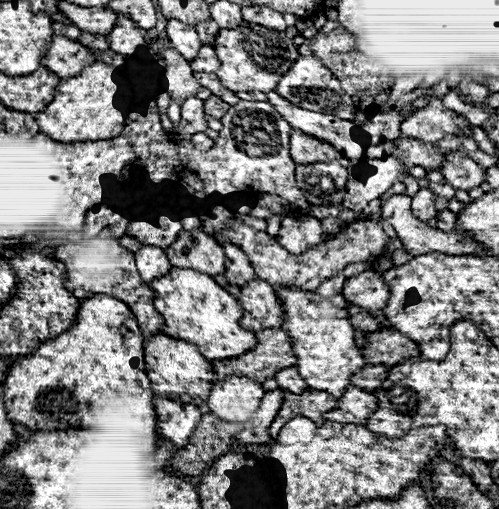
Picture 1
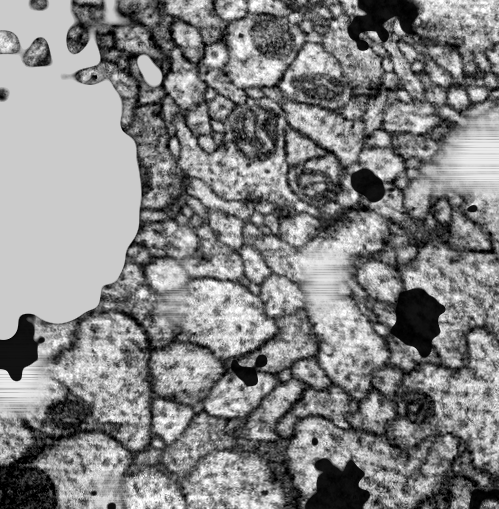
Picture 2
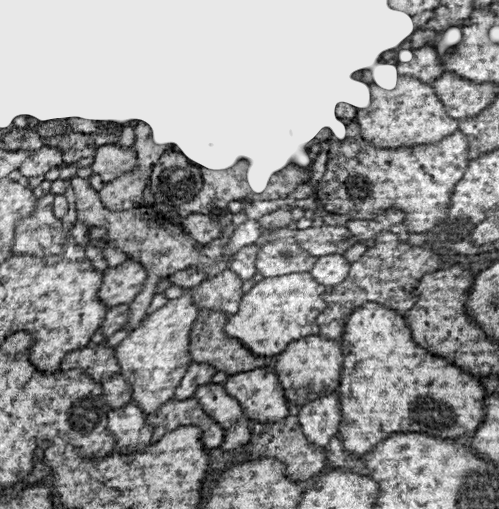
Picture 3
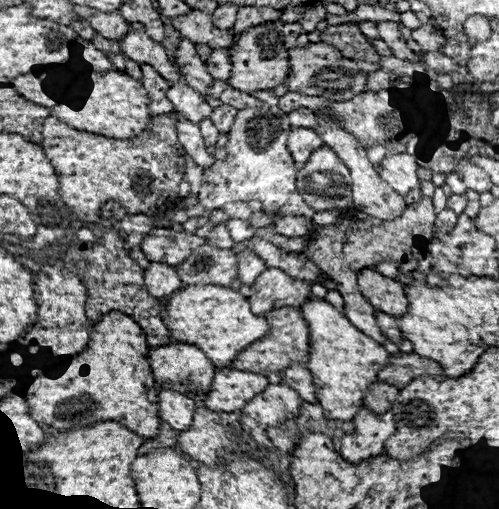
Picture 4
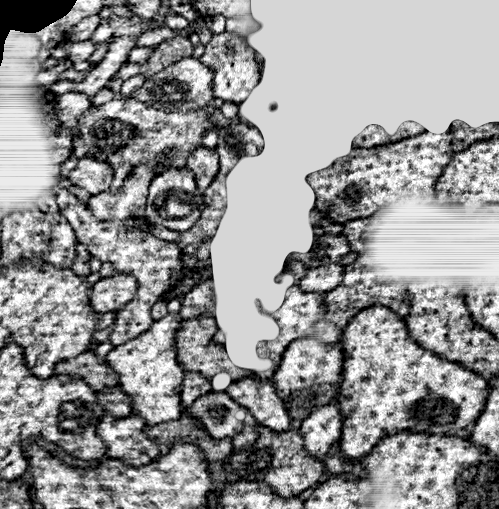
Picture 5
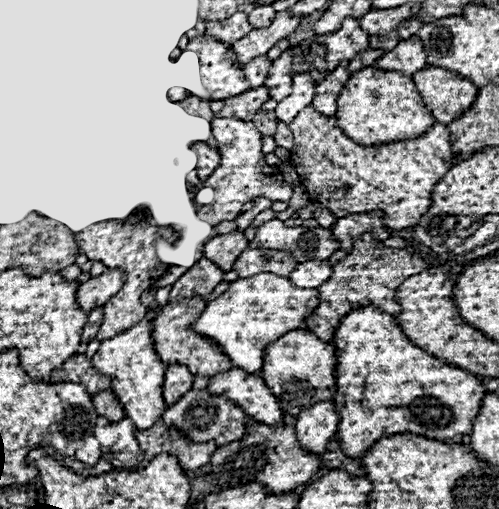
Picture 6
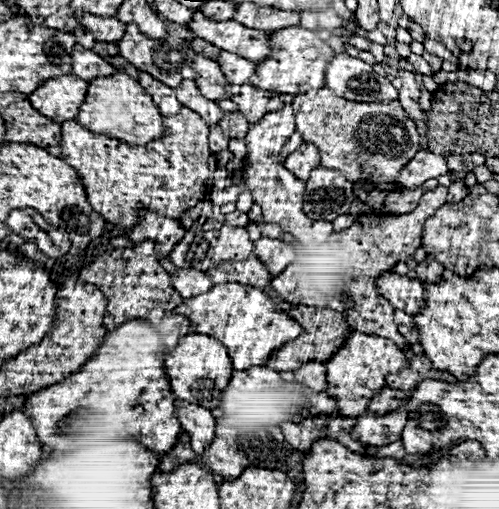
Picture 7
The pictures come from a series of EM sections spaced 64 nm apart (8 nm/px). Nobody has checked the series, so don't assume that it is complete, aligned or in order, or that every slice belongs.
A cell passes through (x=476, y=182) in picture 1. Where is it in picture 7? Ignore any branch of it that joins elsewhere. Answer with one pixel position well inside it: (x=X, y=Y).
(x=497, y=166)

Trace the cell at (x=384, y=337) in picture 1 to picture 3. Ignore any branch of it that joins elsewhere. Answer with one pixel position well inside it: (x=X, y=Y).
(x=96, y=361)

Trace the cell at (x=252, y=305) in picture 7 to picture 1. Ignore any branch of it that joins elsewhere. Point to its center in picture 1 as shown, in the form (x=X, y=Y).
(x=198, y=310)

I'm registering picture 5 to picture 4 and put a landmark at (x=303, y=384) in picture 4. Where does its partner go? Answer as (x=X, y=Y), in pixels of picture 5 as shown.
(x=193, y=390)

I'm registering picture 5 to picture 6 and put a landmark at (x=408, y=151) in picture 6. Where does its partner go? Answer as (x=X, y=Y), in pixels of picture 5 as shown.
(x=407, y=147)

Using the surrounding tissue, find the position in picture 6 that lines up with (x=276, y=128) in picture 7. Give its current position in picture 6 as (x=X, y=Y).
(x=227, y=132)

